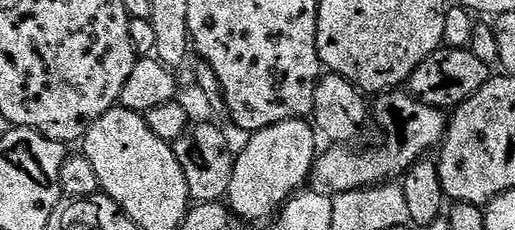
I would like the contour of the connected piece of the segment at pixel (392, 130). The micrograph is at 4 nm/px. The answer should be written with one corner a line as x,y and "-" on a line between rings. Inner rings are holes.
389,91
383,95
377,96
375,98
375,101
374,101
374,121
377,121
377,123
380,124
380,129
382,132
384,132
384,138
382,138
381,141
377,143
377,145
370,146
369,149
352,149
356,147
349,147
347,144
344,143
336,143
333,144
331,147
328,147
332,149
326,150
325,153
323,150
323,152
321,152
319,156
317,156
315,160
315,165
312,168
311,176
310,176
311,180
315,182
315,184
319,186
321,190
327,191
329,194
332,195
337,195
339,193
352,192
355,189
366,189
368,188
368,186
382,185
391,182
393,179
403,178
404,174
408,172
408,168
411,167
413,163
421,159
427,158
429,154
431,154
428,152
430,152
432,148
433,148
432,149
433,152
433,150
435,150
437,146
439,146
441,142
443,142
444,134
446,132
445,110
435,109
434,107
430,107
426,103
422,103
420,100
418,100
417,97
412,96
412,94
407,91

